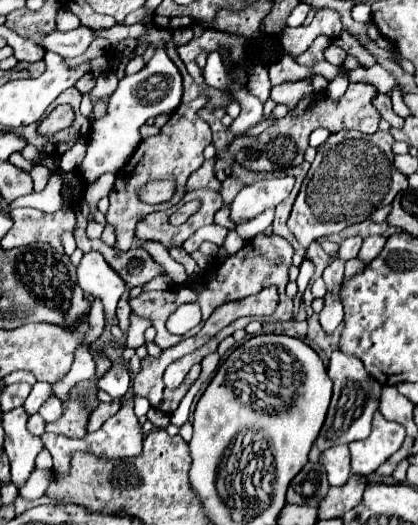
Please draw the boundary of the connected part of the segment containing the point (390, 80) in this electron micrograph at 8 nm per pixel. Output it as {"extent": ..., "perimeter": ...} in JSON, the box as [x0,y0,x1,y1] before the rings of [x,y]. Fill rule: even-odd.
{"extent":[349,64,401,94],"perimeter":[[[375,64],[371,68],[359,66],[359,68],[349,72],[349,80],[351,82],[353,82],[353,78],[363,78],[363,82],[371,82],[377,88],[377,92],[381,92],[381,94],[389,94],[391,90],[401,88],[399,80],[391,72],[387,72],[381,64]]]}

